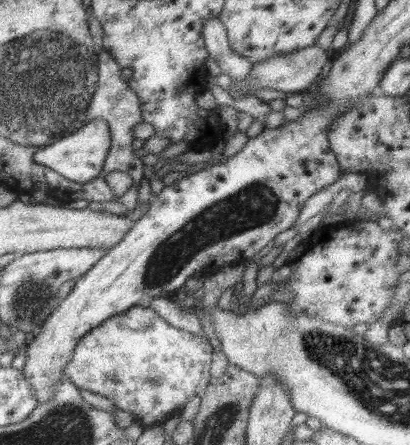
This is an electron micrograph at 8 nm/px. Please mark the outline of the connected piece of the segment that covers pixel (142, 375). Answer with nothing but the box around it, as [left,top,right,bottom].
[63,303,212,427]

